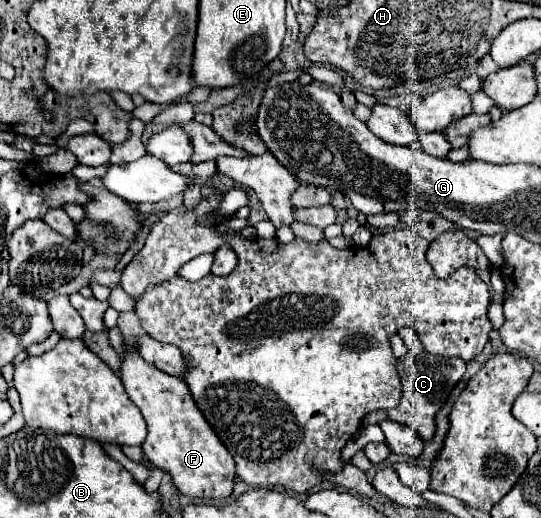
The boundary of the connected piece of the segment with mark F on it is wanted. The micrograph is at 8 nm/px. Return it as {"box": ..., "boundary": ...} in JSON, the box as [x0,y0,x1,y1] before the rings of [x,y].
{"box":[121,348,235,498],"boundary":[[[129,348],[121,366],[121,380],[129,398],[141,410],[149,432],[143,442],[143,452],[157,468],[169,472],[173,486],[191,498],[229,498],[233,492],[235,460],[215,436],[197,404],[191,398],[187,384],[181,378],[169,376],[145,362],[137,348]]]}

